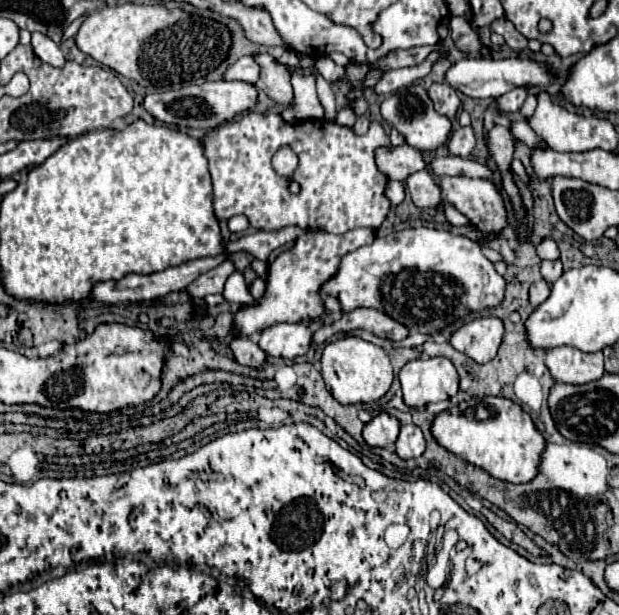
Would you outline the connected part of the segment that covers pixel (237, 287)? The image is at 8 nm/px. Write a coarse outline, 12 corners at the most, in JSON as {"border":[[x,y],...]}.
{"border":[[242,272],[228,276],[222,296],[226,302],[252,304]]}

